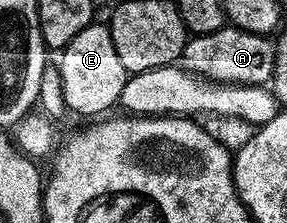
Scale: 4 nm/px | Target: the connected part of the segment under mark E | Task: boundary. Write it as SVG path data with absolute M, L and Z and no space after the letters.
M93 23L82 31L78 31L78 35L74 35L74 39L70 39L67 47L59 50L58 57L60 57L60 93L64 96L65 103L74 112L88 117L84 119L96 119L107 114L109 112L107 109L112 104L115 106L119 102L130 75L126 71L126 67L122 67L122 63L118 60L118 51L114 48L114 39L110 35L107 24Z

